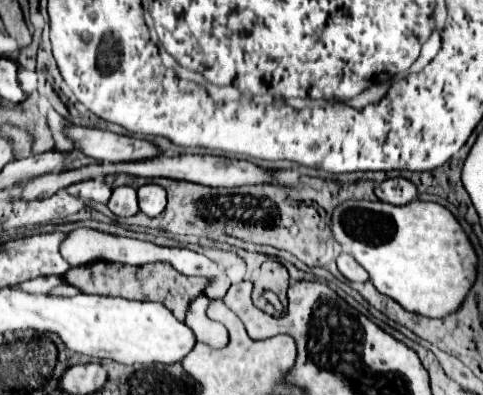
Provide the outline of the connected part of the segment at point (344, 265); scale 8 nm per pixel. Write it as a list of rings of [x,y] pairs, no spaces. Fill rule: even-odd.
[[[341,253],[337,257],[337,267],[349,281],[367,281],[369,279],[367,271],[355,259],[351,259],[349,253]]]

